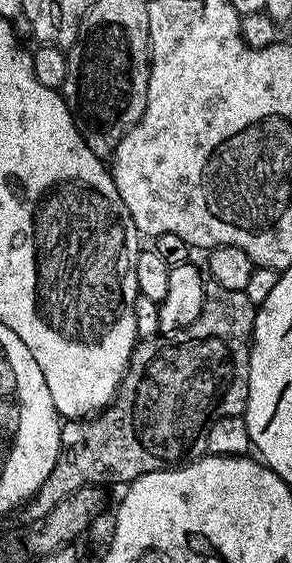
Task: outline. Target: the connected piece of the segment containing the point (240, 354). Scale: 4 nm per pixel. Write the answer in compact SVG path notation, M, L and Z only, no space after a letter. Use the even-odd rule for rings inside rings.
M209 281L204 287L202 312L190 328L181 330L178 336L160 336L147 344L137 344L112 403L87 420L68 420L61 425L60 459L54 464L46 484L42 484L40 491L27 503L30 519L45 518L66 495L78 492L83 486L103 483L103 478L127 484L143 474L174 470L205 457L208 444L202 440L202 435L208 427L223 418L241 417L246 408L256 312L257 307L247 299L243 290L222 288L222 284Z

